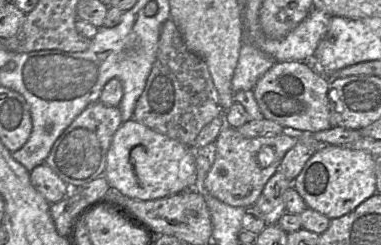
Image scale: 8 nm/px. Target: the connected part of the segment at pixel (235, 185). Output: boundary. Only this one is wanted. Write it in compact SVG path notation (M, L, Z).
M225 125L214 141L215 157L204 180L205 191L234 207L253 206L269 178L277 172L284 155L296 143L297 134L294 132L248 138L235 128Z

